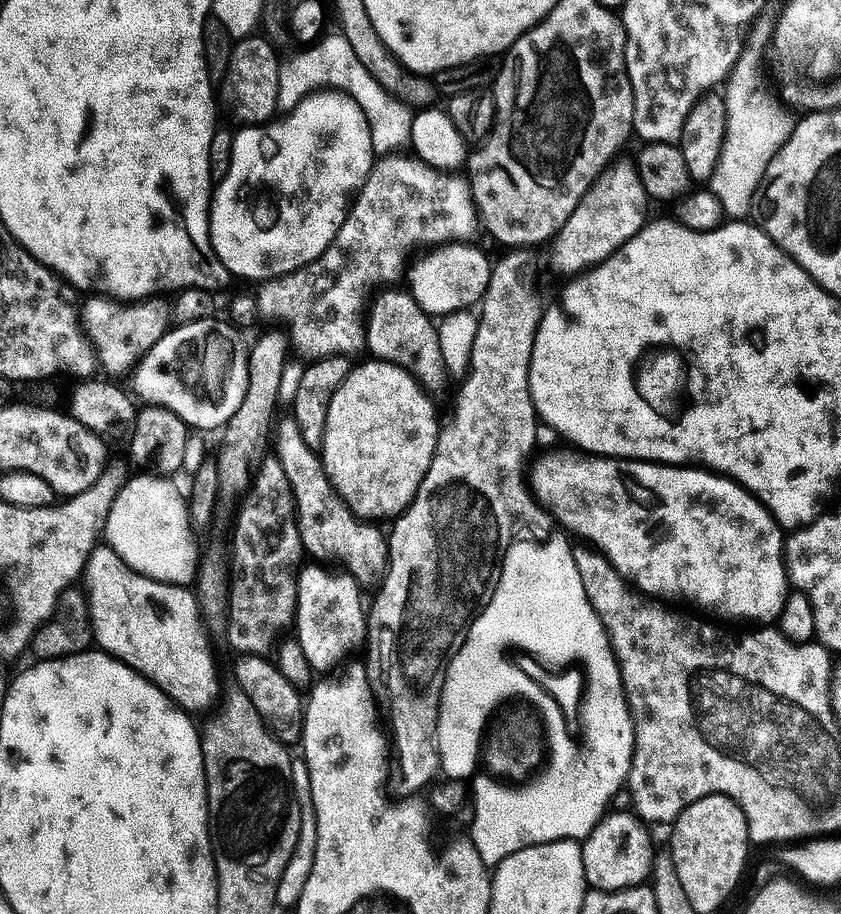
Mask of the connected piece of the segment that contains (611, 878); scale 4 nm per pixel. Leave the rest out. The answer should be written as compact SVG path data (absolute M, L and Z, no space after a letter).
M609 811L580 844L584 883L589 889L618 892L621 888L643 885L649 879L654 859L652 840L644 829L647 828L645 821L628 812Z

